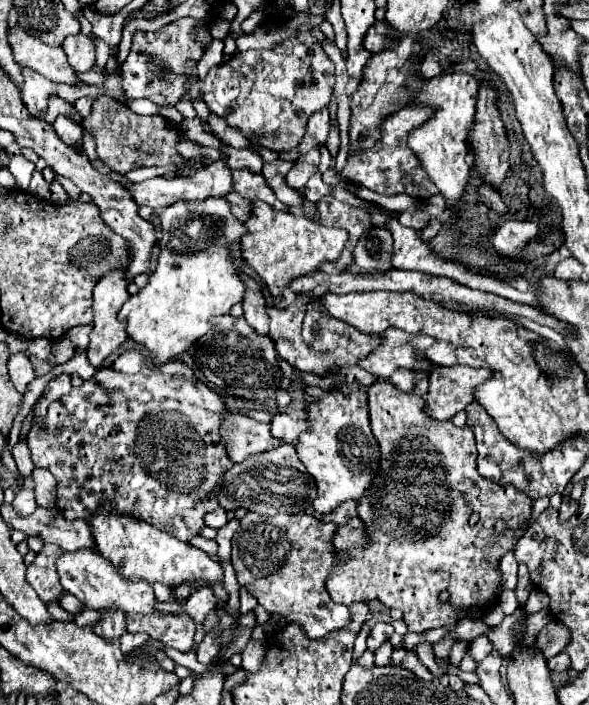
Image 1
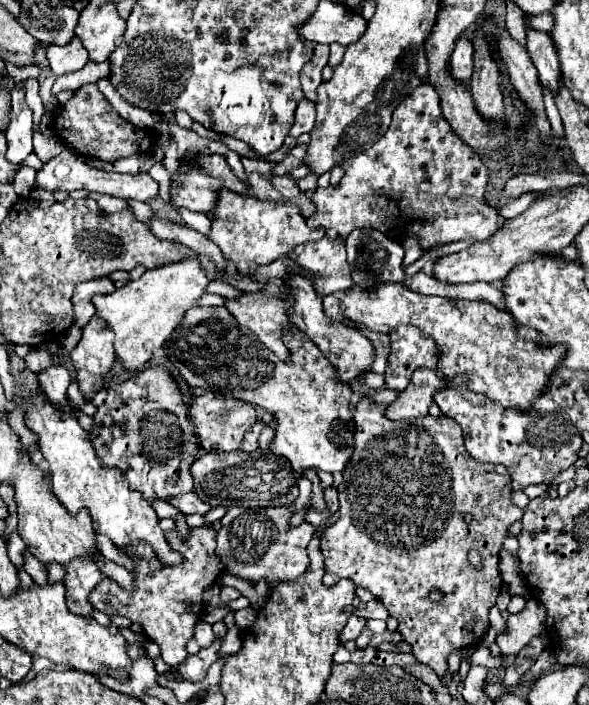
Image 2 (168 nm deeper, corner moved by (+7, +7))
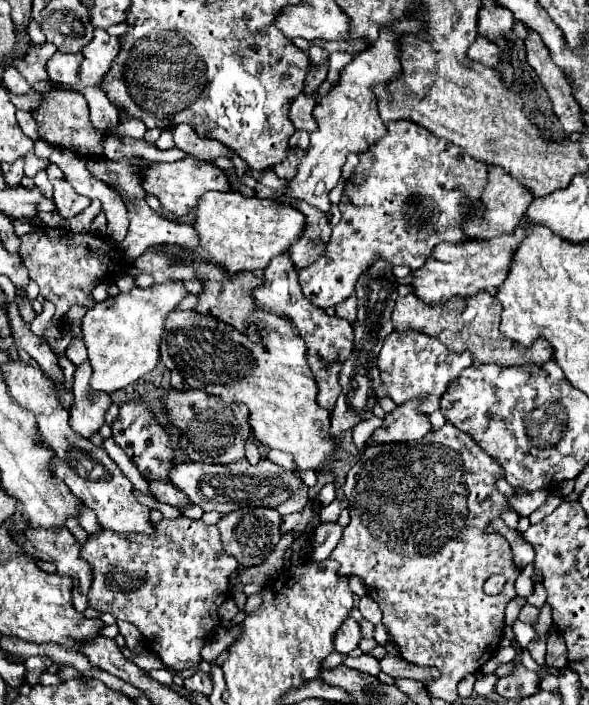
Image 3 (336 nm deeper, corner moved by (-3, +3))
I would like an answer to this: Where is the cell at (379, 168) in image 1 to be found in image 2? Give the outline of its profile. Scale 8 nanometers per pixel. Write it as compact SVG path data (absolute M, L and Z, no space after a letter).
M420 84L392 114L392 124L388 132L366 152L352 156L350 160L342 162L346 170L338 188L320 188L314 192L312 202L316 204L316 214L308 218L308 226L324 226L326 236L318 242L308 242L296 246L290 258L304 266L308 272L316 274L314 288L320 296L348 290L353 287L350 264L346 260L346 238L354 228L376 228L386 232L390 238L402 242L404 238L416 234L424 250L448 244L456 240L472 240L472 242L486 242L496 234L500 226L504 226L506 218L502 218L496 208L488 206L484 200L484 188L488 182L488 168L480 160L480 156L444 122L440 110L440 94L430 84Z

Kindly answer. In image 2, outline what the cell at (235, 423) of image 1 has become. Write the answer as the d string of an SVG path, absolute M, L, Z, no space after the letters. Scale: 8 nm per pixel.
M214 394L194 398L190 412L192 412L192 422L196 426L196 434L200 438L200 446L210 454L238 450L244 440L244 434L258 422L258 414L254 406L248 406L248 402L240 402L236 398L214 396Z

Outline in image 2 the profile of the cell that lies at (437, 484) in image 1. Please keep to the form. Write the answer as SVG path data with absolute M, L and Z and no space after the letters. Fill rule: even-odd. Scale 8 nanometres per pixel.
M362 398L354 410L354 422L356 422L356 440L354 440L354 456L350 458L346 470L342 472L344 482L340 482L338 486L338 494L340 494L340 518L334 526L330 526L326 530L326 534L320 540L320 548L324 554L324 586L332 586L336 582L340 582L342 578L352 580L356 586L362 586L366 590L370 590L374 594L374 598L378 598L390 616L394 616L398 620L398 630L402 632L404 640L408 644L412 644L412 654L418 658L418 662L430 666L440 678L446 674L446 658L450 652L460 650L464 646L470 644L478 644L488 628L488 610L496 604L496 598L502 590L502 576L498 570L498 552L502 550L502 540L506 536L506 530L510 528L510 524L514 524L516 520L522 518L522 508L518 508L512 502L512 478L508 476L508 470L504 472L494 472L492 464L482 464L478 460L474 460L466 448L464 448L464 438L462 438L462 430L458 422L452 422L452 418L440 416L434 418L430 414L426 414L424 418L414 418L412 422L392 422L390 418L384 418L384 408L388 408L386 404L378 404L372 398ZM422 452L452 452L452 454L444 454L444 456L424 456L424 512L422 512ZM470 512L472 514L472 524L464 524L464 514ZM470 550L478 550L480 558L482 558L482 570L474 570L474 566L468 560L468 552ZM430 590L442 590L444 592L444 600L434 604L428 594Z

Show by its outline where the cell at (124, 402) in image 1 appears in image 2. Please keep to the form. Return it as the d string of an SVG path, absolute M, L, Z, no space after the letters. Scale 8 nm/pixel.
M164 366L148 368L124 382L110 384L108 398L104 400L102 406L98 406L94 414L94 424L92 430L88 430L88 438L92 440L92 446L100 462L104 462L104 466L116 466L118 470L122 470L130 490L138 490L146 502L168 500L174 498L176 494L194 492L194 482L192 476L188 474L188 466L196 462L200 452L200 442L188 410L190 404L180 394L180 388L172 372Z

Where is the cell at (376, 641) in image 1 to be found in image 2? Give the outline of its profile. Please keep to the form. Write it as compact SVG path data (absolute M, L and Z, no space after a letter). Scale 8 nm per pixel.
M352 614L352 618L348 620L348 624L344 626L344 630L342 630L342 634L340 634L340 640L342 640L342 642L346 642L346 640L356 640L364 626L366 626L366 618L360 618L360 616Z

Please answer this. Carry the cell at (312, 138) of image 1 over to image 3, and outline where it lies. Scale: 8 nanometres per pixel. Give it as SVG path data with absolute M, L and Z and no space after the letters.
M300 94L298 98L290 100L290 122L296 126L296 128L302 128L302 130L308 130L308 132L314 132L318 126L312 118L312 108L314 108L314 98L306 96L306 94Z

